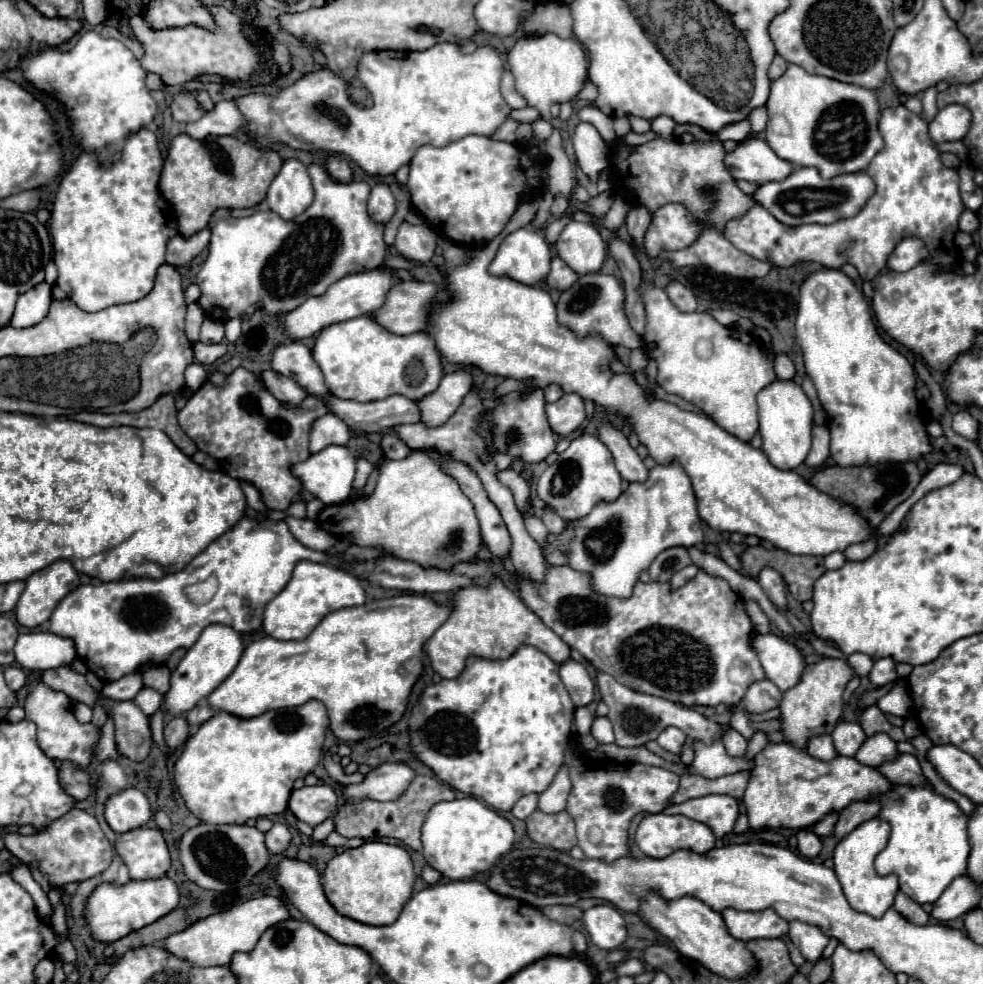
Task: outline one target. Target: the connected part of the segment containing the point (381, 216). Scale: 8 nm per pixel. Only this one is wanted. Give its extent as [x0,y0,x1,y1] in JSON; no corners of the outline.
[368,184,396,222]

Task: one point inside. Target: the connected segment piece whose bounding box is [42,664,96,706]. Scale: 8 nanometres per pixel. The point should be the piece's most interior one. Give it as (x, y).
(64, 679)

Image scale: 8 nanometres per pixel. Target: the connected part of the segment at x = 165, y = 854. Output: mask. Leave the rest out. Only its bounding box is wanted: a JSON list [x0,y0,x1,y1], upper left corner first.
[114,828,170,880]

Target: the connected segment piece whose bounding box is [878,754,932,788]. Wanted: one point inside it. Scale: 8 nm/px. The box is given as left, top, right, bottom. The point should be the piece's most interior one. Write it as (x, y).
(905, 769)

